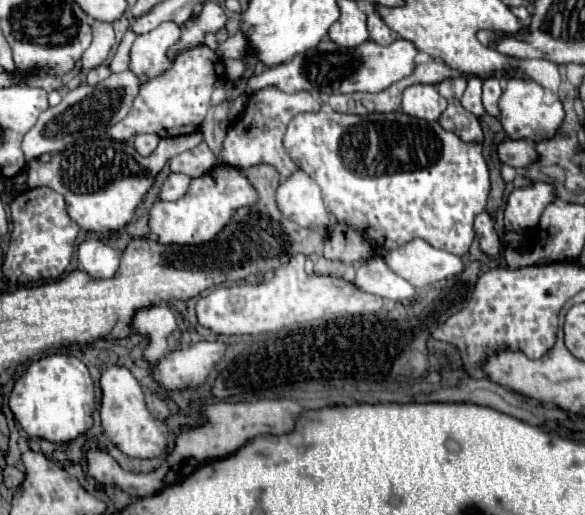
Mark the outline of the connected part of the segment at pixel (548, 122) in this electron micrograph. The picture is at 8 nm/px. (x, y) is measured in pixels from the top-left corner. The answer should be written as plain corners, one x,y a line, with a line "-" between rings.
509,76
507,78
505,90
499,98
499,110
501,110
499,120
501,120
507,136
513,140
523,140
523,138
529,138
533,142
545,140
547,136
555,134
555,130
559,128
559,124
565,118
561,100
547,102
545,100
545,88
541,84
537,84
535,80
525,78
525,76

